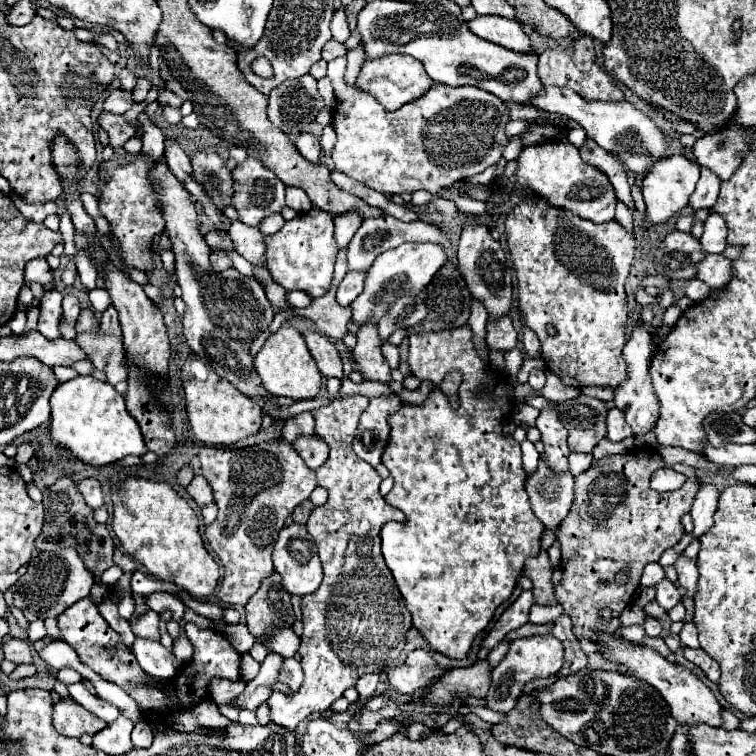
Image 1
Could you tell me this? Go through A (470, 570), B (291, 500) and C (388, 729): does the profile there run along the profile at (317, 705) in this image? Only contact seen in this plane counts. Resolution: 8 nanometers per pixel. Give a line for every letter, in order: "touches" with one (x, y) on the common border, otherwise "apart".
A: touches (384, 559)
B: touches (316, 478)
C: apart

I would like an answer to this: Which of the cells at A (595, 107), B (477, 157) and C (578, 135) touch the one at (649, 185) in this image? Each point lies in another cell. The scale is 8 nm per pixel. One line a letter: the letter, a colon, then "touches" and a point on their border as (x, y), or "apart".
A: touches (655, 164)
B: apart
C: apart

